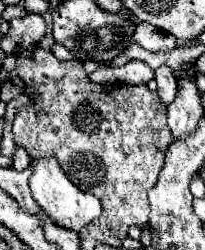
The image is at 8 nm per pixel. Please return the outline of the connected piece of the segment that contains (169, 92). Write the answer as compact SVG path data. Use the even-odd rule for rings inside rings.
M162 65L154 71L154 79L158 81L158 95L162 99L162 103L170 105L176 97L176 77L174 77L174 71L168 67L168 65Z

